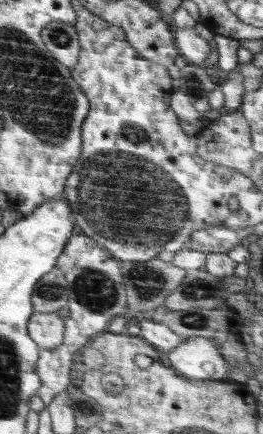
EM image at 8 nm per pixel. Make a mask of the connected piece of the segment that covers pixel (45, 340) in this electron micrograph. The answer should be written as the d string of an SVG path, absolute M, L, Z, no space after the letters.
M56 312L34 313L29 320L29 334L43 349L55 349L64 340L64 319Z

